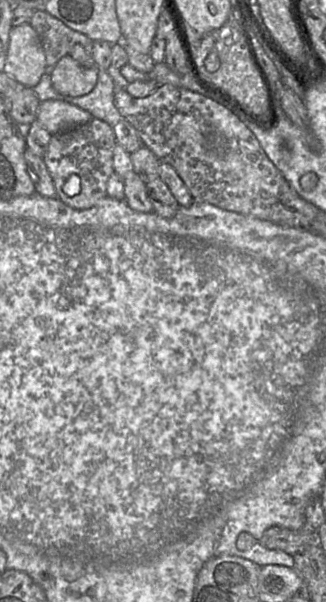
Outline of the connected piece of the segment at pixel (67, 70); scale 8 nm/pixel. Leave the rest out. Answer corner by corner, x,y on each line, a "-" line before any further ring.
66,55
58,61
50,77
53,88
59,94
79,97
90,93
96,86
98,67
84,67

